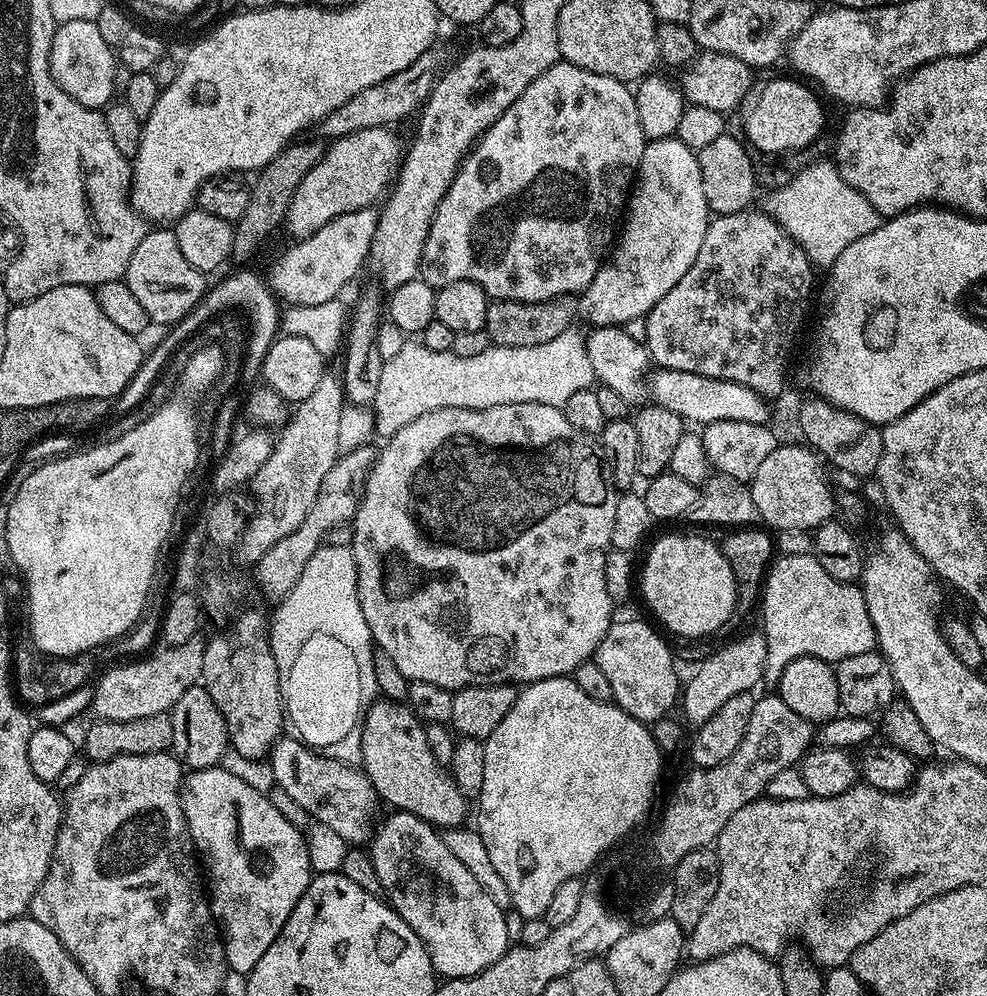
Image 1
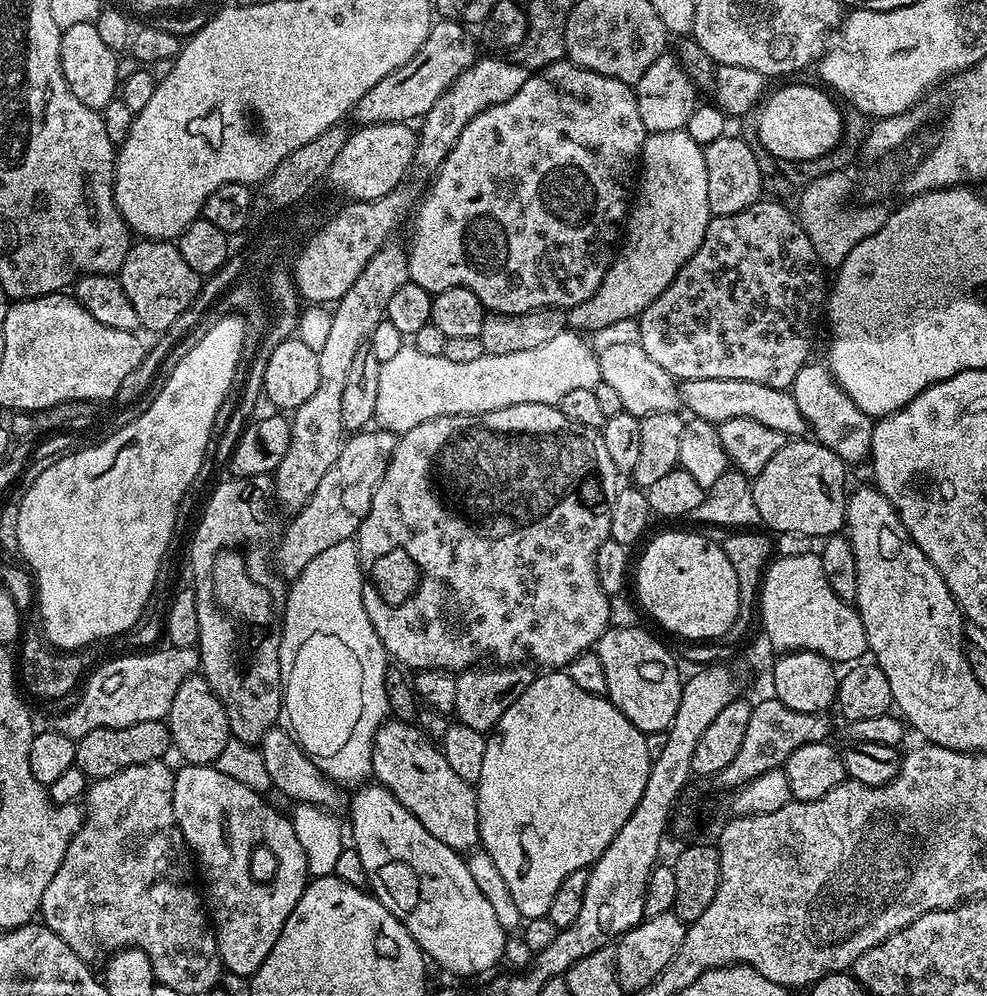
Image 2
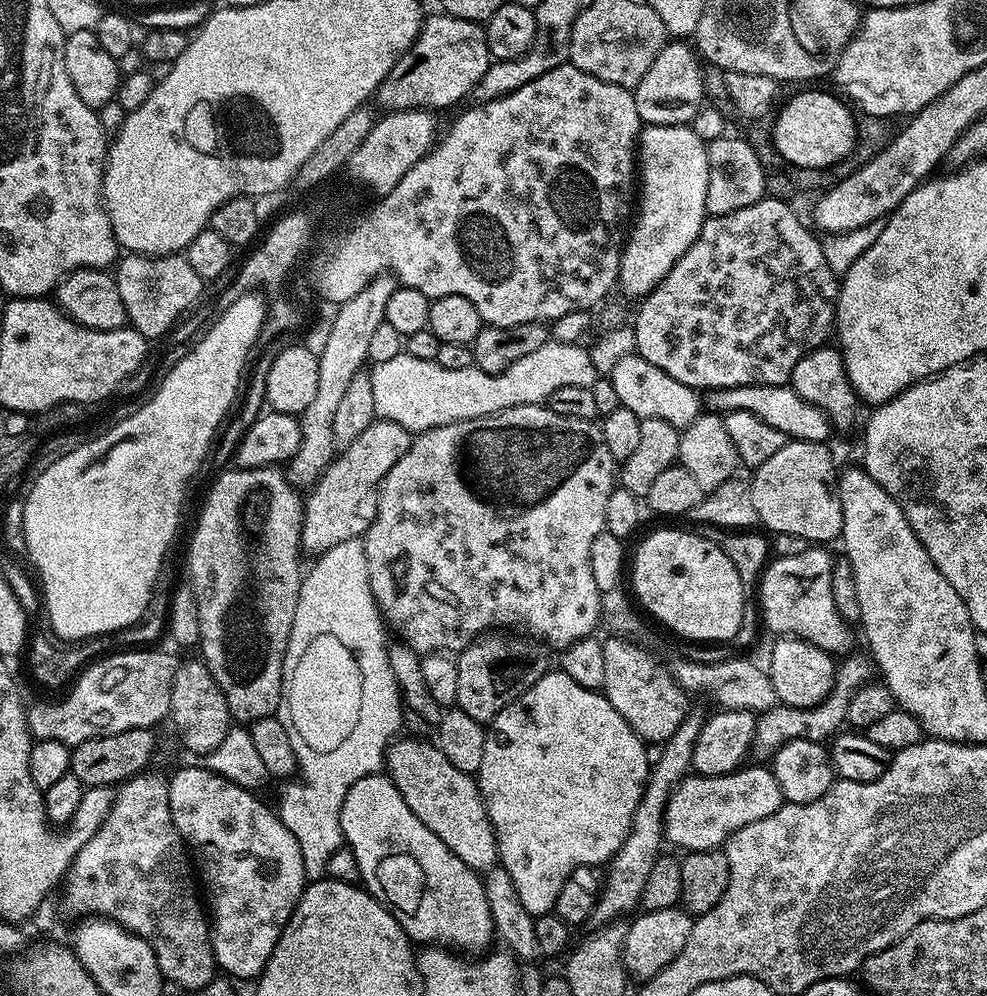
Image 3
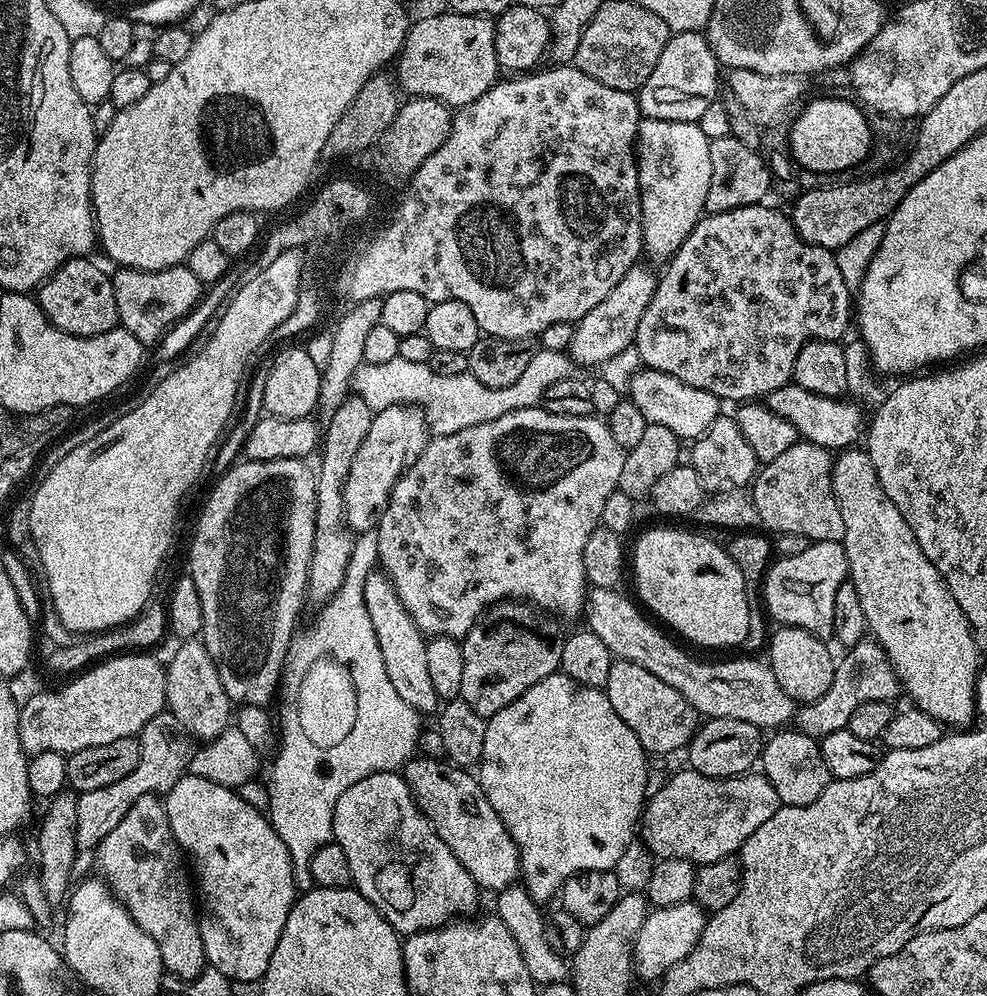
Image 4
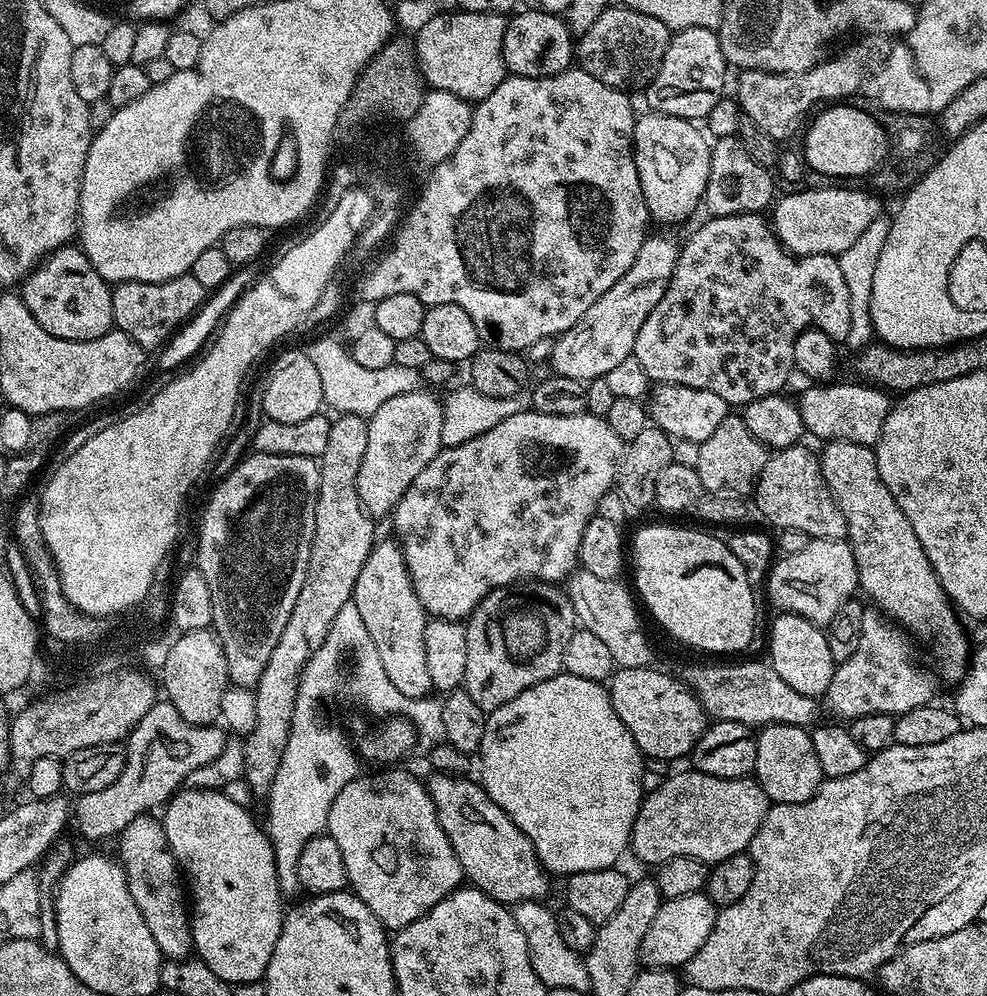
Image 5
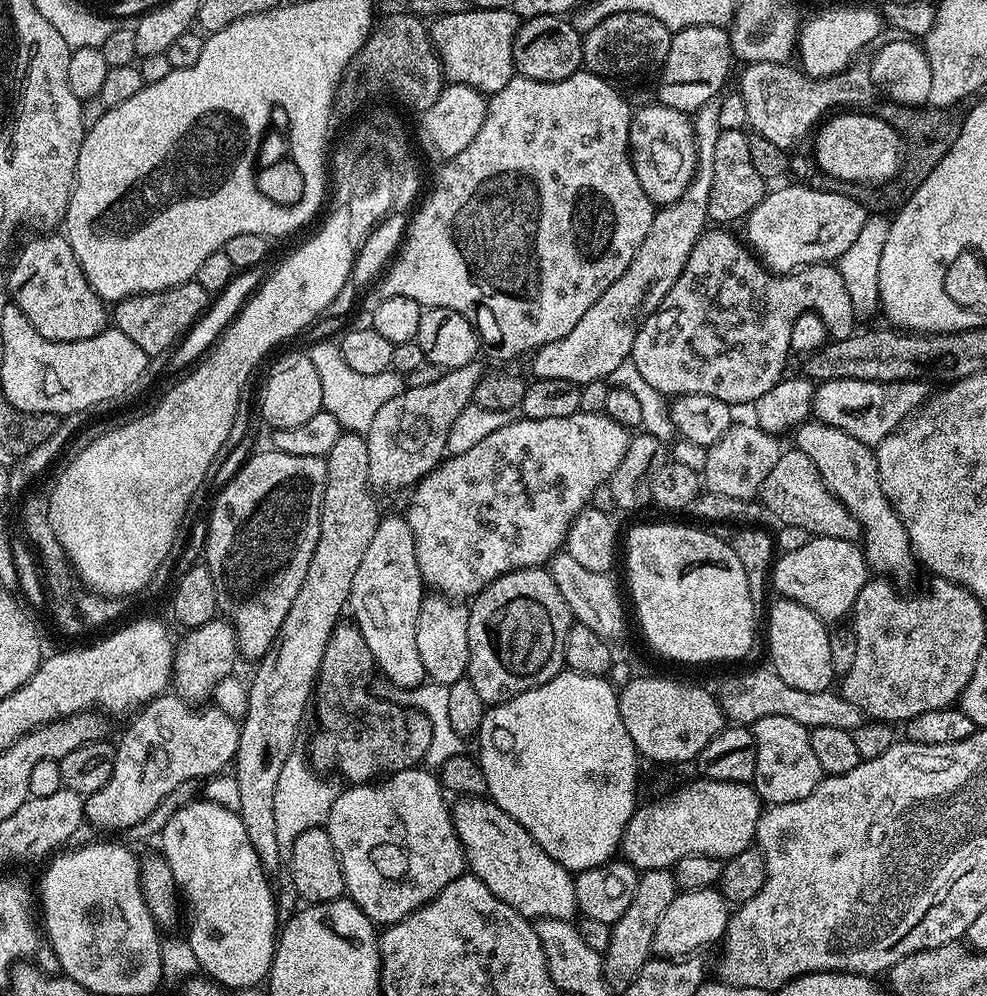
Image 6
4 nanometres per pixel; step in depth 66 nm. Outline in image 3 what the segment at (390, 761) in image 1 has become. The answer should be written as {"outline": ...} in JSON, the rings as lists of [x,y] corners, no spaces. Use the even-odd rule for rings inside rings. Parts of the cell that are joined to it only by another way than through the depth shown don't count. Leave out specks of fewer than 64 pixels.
{"outline":[[[397,739],[388,745],[386,775],[394,782],[394,786],[398,786],[398,794],[406,798],[406,806],[410,806],[414,814],[418,814],[422,826],[434,830],[434,834],[438,834],[438,838],[442,838],[444,845],[458,858],[462,858],[466,866],[474,870],[481,870],[480,868],[491,870],[497,867],[496,835],[492,829],[484,800],[480,796],[480,785],[469,773],[458,770],[458,766],[453,766],[450,758],[442,754],[440,747],[427,739]]]}

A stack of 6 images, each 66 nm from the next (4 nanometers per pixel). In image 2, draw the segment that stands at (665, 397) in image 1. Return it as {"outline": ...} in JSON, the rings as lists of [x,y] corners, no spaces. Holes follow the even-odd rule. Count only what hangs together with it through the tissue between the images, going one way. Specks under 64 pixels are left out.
{"outline":[[[694,378],[683,381],[678,391],[681,405],[688,407],[692,416],[717,426],[730,418],[754,418],[754,422],[778,430],[785,438],[800,438],[808,432],[806,418],[802,418],[791,391],[782,388],[746,382],[746,378]]]}

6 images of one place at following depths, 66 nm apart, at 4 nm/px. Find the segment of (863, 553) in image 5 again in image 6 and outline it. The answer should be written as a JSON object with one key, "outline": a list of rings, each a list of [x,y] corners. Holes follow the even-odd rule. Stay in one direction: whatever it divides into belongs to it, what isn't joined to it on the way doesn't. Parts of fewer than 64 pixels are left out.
{"outline":[[[819,422],[801,424],[795,429],[795,436],[795,451],[804,452],[806,458],[814,462],[828,489],[844,503],[846,510],[854,514],[854,518],[860,523],[864,559],[868,561],[869,569],[896,582],[906,579],[911,574],[912,567],[917,567],[918,561],[906,534],[906,526],[902,526],[898,514],[890,506],[882,490],[875,451],[869,445],[858,442],[858,438],[850,438],[850,434]]]}

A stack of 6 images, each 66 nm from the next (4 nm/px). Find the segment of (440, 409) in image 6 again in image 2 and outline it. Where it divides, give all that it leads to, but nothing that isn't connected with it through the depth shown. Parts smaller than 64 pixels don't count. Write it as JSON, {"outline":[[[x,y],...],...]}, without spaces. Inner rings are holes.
{"outline":[[[361,430],[351,433],[344,440],[334,466],[330,466],[330,470],[322,474],[318,490],[314,490],[310,502],[306,502],[306,506],[302,506],[291,517],[288,529],[285,532],[283,529],[275,545],[274,564],[285,581],[296,580],[298,574],[306,570],[306,565],[313,558],[318,558],[318,554],[322,554],[322,550],[327,550],[337,542],[353,539],[359,532],[370,510],[374,490],[384,477],[386,466],[394,454],[397,439],[398,436],[392,432]]]}

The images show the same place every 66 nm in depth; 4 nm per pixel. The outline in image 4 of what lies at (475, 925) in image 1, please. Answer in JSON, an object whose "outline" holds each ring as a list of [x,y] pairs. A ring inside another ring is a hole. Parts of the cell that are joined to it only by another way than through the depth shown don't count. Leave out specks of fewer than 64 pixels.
{"outline":[[[399,771],[370,774],[354,782],[354,786],[350,786],[350,790],[338,798],[334,806],[332,840],[342,846],[346,859],[350,861],[350,874],[356,891],[384,915],[394,931],[401,934],[425,932],[457,914],[467,913],[464,911],[474,907],[482,896],[481,889],[476,887],[474,878],[470,878],[466,866],[454,858],[450,846],[438,838],[432,823],[420,813],[408,781]]]}

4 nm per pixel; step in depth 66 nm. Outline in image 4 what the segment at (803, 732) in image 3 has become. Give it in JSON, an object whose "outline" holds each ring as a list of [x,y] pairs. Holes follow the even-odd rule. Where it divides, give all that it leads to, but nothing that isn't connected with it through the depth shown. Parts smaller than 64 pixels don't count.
{"outline":[[[865,638],[847,649],[843,655],[844,657],[836,660],[834,682],[830,682],[830,690],[826,690],[822,698],[797,707],[794,717],[795,727],[805,732],[807,736],[819,738],[826,734],[834,734],[834,730],[847,728],[850,714],[854,714],[854,710],[858,710],[858,706],[862,706],[863,703],[883,700],[892,702],[895,701],[896,695],[901,695],[902,689],[899,680],[896,679],[896,672],[875,638]]]}

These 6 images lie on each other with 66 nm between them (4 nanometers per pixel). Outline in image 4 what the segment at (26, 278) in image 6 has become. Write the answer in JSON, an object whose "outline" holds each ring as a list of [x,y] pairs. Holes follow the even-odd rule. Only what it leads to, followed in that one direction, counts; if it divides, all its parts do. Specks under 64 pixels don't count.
{"outline":[[[88,256],[68,260],[44,281],[38,289],[38,303],[50,323],[66,334],[97,336],[106,334],[120,323],[118,306],[114,302],[112,277]]]}

